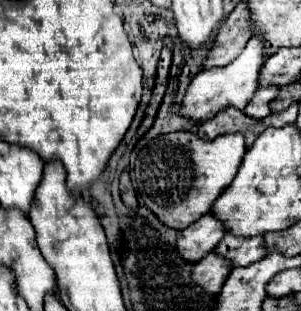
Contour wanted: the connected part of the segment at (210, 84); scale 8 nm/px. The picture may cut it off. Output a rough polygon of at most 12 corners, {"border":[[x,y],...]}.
{"border":[[260,36],[224,68],[198,72],[180,116],[244,110],[264,64]]}

